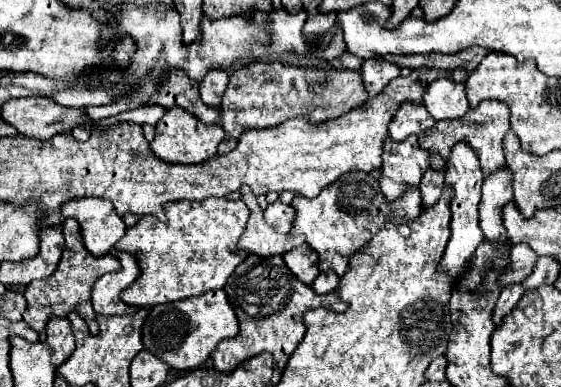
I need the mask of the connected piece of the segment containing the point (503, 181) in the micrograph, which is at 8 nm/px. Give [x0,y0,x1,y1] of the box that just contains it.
[479,169,513,245]

